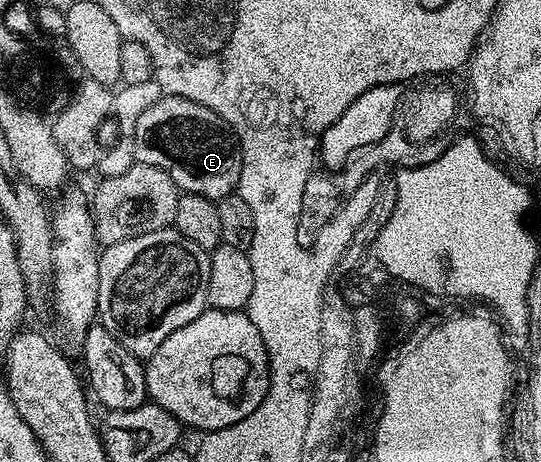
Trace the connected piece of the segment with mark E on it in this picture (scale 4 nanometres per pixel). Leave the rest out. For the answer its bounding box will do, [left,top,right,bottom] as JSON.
[133,95,241,202]

